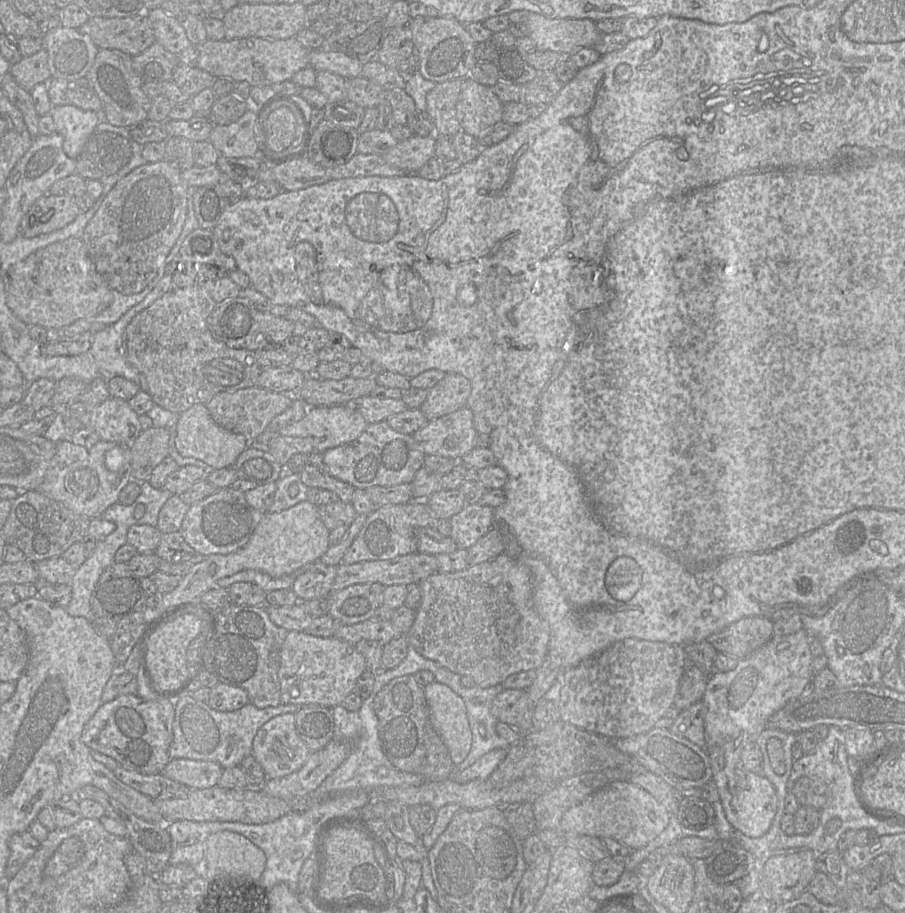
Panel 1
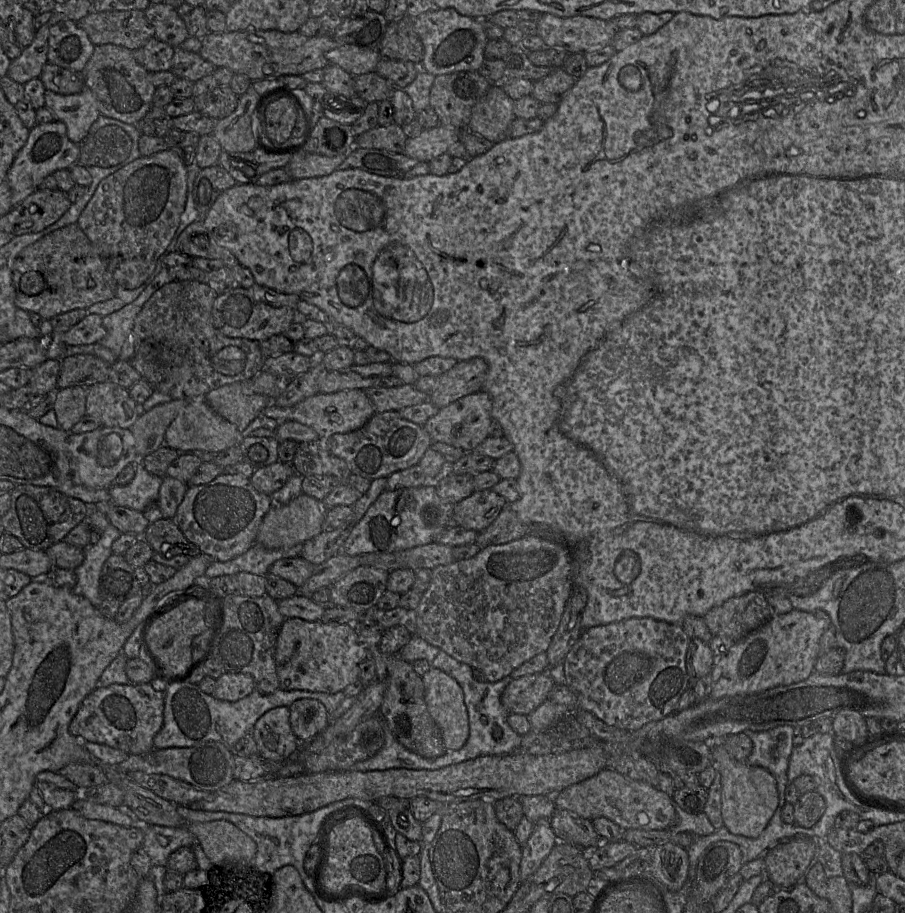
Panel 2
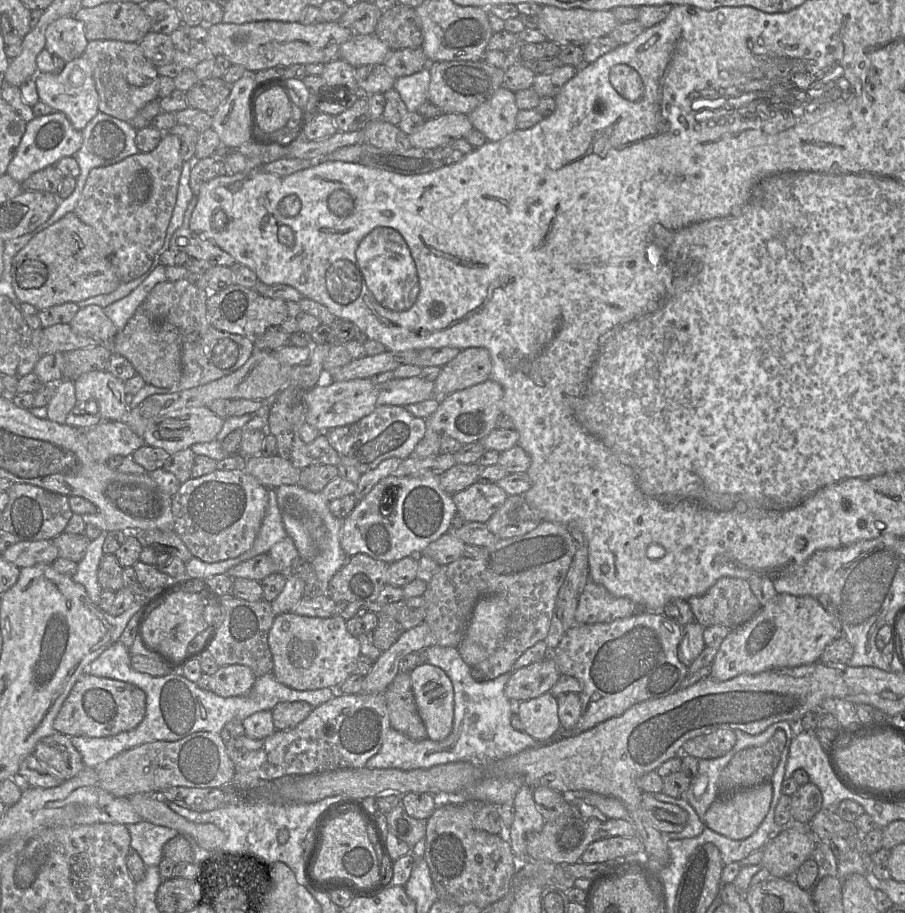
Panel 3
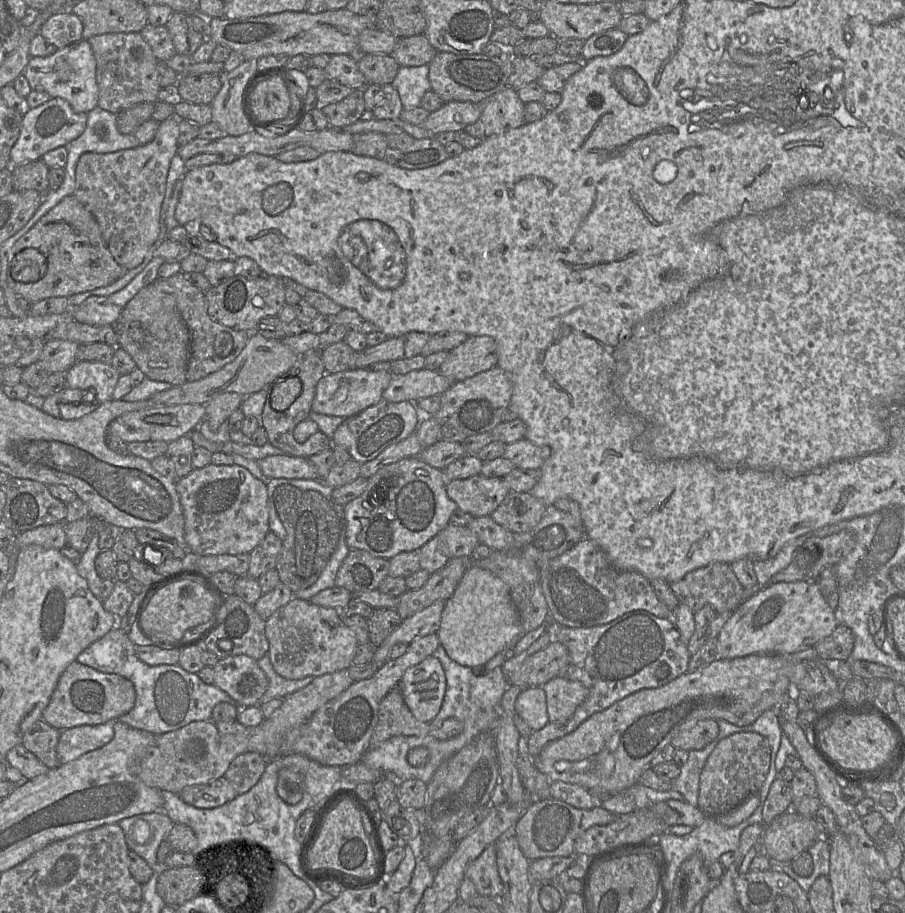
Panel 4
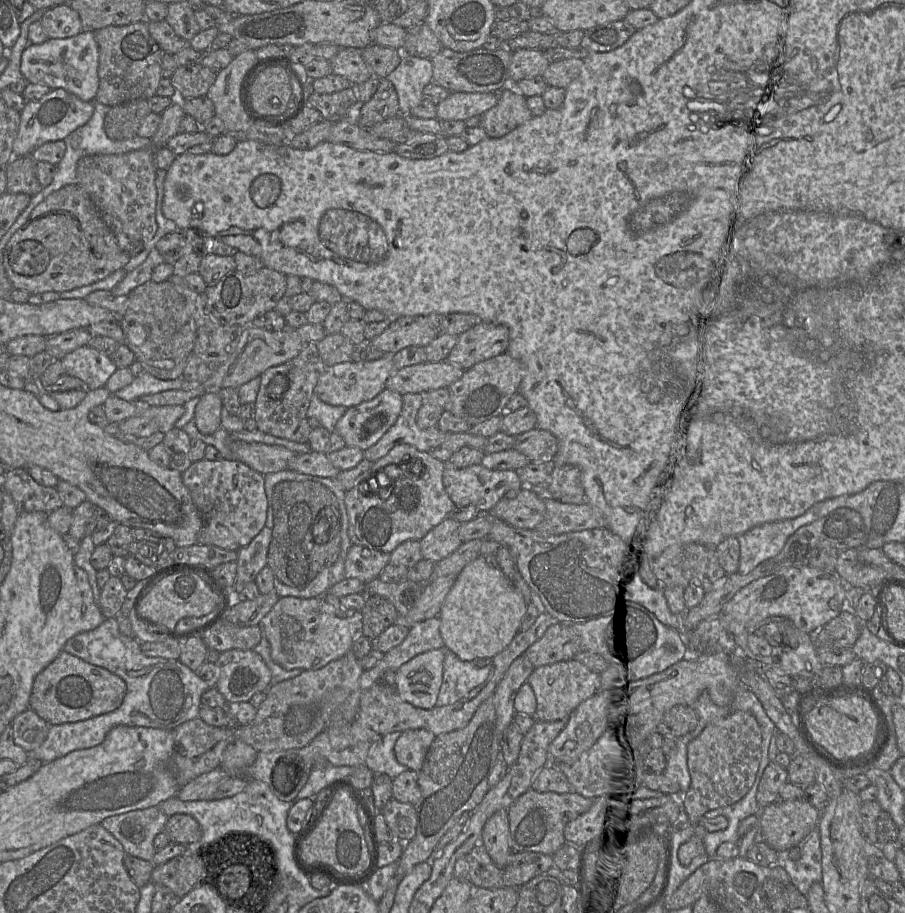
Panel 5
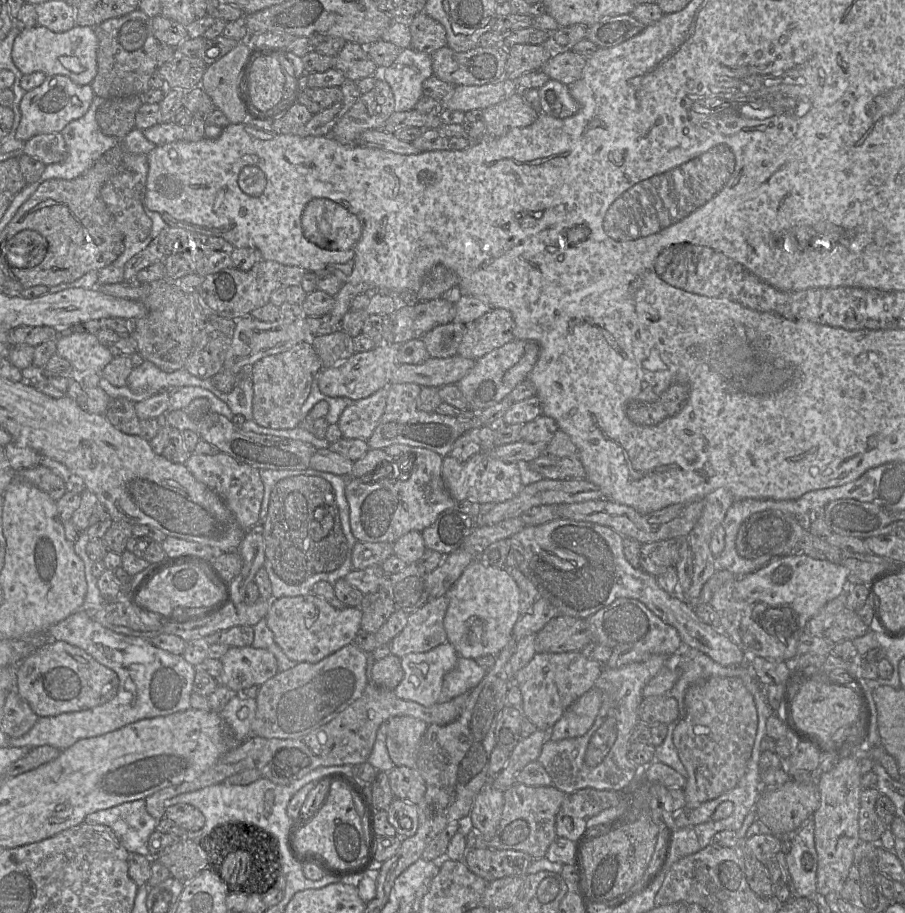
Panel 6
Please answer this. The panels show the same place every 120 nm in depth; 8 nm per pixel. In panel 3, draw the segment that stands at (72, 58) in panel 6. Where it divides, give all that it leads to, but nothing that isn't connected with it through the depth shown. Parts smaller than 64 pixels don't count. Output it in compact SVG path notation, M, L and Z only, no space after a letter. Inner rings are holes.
M84 54L67 62L60 73L37 72L34 81L40 101L49 105L55 111L65 114L72 126L78 131L82 132L88 122L99 112L99 95L96 90L91 65ZM75 68L79 68L83 72L83 83L79 86L74 86L70 82L70 74Z

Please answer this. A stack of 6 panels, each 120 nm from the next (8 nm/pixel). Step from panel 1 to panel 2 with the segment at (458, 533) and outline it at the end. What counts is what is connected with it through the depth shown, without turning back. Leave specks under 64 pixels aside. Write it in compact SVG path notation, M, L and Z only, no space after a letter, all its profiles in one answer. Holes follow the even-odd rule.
M491 489L474 491L453 505L452 518L458 526L479 533L486 529L507 505L505 499Z

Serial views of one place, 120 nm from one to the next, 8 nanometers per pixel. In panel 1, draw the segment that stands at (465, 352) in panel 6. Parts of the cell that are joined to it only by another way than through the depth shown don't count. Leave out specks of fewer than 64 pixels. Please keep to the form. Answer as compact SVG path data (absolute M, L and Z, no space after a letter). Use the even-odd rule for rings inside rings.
M452 372L429 390L420 408L430 420L452 413L467 405L471 395L471 382L464 375Z

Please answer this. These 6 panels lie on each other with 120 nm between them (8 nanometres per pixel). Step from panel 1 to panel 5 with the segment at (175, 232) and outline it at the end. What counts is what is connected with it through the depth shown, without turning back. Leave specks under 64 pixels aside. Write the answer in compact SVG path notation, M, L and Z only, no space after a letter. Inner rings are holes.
M175 98L161 114L159 127L151 138L151 147L123 154L87 155L77 163L76 184L91 198L100 216L111 229L122 251L133 257L142 251L157 231L156 172L154 152L166 147L167 142L179 133L184 113L182 102Z

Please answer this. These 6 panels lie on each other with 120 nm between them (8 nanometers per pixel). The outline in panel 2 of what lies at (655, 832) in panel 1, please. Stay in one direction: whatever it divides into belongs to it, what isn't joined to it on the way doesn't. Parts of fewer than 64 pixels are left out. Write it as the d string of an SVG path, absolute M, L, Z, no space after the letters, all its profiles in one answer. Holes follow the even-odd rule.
M605 768L552 797L556 808L568 810L591 821L597 817L605 817L623 830L665 830L675 826L678 821L672 798L668 794L646 782L630 779L611 768Z

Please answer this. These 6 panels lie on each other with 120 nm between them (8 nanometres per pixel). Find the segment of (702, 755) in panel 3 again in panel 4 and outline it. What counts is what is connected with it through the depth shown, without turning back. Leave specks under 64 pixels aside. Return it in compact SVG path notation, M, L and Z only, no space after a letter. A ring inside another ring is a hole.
M703 719L693 727L679 732L671 741L675 749L686 751L701 750L713 742L719 735L719 726L715 719Z

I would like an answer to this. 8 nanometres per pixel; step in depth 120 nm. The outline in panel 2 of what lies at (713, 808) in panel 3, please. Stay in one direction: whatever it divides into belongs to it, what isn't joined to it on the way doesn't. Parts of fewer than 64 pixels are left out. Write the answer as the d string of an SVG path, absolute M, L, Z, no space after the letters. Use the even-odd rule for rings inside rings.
M714 745L712 756L712 766L721 777L721 814L724 827L735 835L758 837L768 825L779 804L774 775L765 768L747 765L744 761L735 759L723 745Z

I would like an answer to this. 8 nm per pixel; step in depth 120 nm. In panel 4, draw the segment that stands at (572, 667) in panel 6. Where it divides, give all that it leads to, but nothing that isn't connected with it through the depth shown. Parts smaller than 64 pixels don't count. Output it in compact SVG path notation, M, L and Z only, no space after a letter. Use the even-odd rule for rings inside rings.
M557 676L542 686L546 693L550 723L568 720L588 697L589 689L579 681Z

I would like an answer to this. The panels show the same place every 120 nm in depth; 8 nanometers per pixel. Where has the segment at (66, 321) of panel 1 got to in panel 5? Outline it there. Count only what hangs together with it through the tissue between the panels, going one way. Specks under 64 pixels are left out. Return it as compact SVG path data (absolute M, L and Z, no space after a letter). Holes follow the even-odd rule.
M69 184L48 195L41 203L39 203L33 209L25 224L15 232L15 234L7 243L3 251L2 263L7 278L11 282L13 288L18 290L24 290L28 292L30 295L32 295L41 294L44 292L65 292L82 286L93 284L97 281L106 278L115 271L123 268L127 263L129 263L130 258L131 256L126 254L119 247L115 235L100 216L98 210L96 209L89 195L79 185Z

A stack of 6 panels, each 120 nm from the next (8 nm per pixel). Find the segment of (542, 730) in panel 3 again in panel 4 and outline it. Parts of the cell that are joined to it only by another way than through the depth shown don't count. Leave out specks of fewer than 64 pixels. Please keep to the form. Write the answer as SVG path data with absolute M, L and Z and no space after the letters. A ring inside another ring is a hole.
M542 687L522 689L515 702L515 711L526 721L532 731L540 730L550 723L546 693Z

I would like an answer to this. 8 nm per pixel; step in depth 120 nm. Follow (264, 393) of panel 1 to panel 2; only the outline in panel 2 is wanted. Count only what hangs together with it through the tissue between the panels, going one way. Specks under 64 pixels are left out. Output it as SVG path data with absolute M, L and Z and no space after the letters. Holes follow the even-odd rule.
M240 382L224 385L215 390L210 391L204 396L204 400L206 404L219 416L227 420L228 422L234 424L239 432L241 433L248 427L248 425L260 414L262 414L263 410L268 407L273 400L269 397L261 394L246 394L242 390L242 386Z

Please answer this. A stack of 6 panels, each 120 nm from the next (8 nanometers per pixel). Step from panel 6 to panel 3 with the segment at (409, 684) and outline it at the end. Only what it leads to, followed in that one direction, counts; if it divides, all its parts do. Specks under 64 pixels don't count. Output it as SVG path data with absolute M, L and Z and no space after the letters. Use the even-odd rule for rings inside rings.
M423 663L410 673L415 704L423 721L428 738L442 741L453 728L453 686L439 667Z

